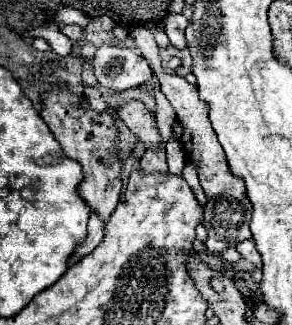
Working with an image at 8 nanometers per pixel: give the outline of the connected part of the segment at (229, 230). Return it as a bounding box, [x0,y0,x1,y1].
[131,28,251,256]

